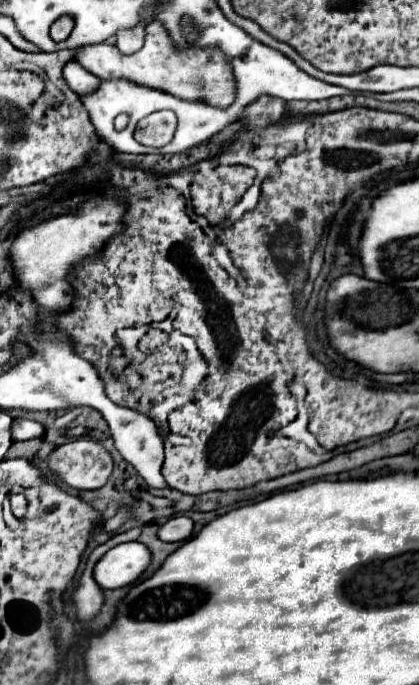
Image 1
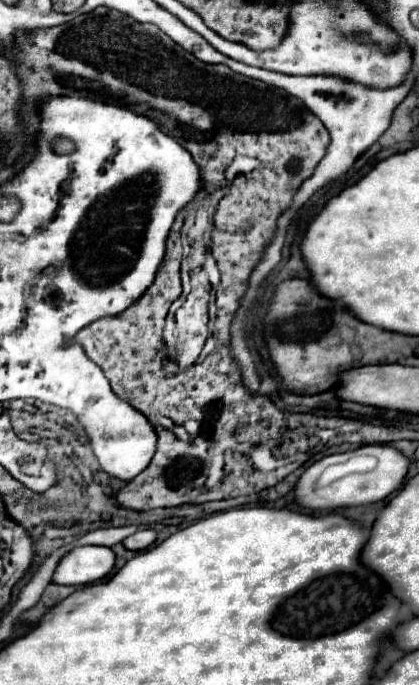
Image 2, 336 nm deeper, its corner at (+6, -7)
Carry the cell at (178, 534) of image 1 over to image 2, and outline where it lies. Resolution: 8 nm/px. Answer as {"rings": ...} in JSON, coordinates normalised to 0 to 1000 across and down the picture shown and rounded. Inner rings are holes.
{"rings":[[[337,772],[308,784],[298,784],[294,799],[308,804],[341,804],[370,793],[370,775],[365,772]]]}

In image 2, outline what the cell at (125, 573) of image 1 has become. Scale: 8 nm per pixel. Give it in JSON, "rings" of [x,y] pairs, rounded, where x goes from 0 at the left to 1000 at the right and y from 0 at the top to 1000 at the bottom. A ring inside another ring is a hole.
{"rings":[[[179,799],[136,825],[126,851],[136,854],[212,854],[265,836],[274,810],[251,799]]]}

